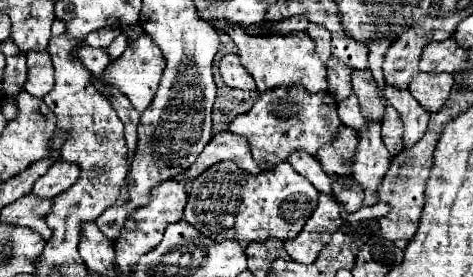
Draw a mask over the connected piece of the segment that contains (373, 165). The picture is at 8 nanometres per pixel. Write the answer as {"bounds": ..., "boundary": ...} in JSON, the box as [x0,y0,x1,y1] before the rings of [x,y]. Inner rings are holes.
{"bounds":[353,120,389,206],"boundary":[[[367,120],[367,128],[363,132],[357,132],[357,152],[353,160],[353,178],[363,186],[365,200],[363,206],[377,204],[377,186],[381,178],[385,176],[389,168],[389,150],[383,144],[381,138],[381,122],[379,120]]]}

